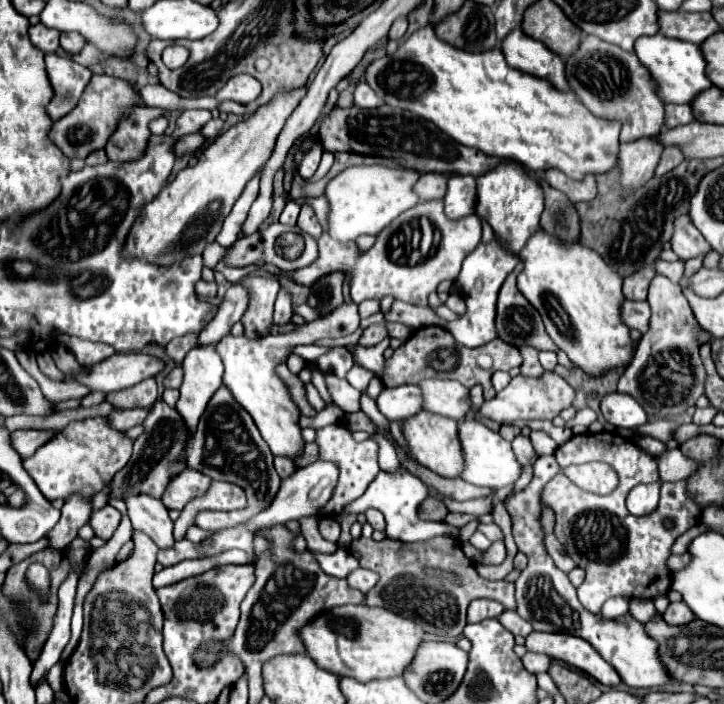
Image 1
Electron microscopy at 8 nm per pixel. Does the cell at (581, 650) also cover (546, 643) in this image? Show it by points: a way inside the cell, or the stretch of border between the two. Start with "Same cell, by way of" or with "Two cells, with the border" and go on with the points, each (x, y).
Same cell, by way of (553, 650)

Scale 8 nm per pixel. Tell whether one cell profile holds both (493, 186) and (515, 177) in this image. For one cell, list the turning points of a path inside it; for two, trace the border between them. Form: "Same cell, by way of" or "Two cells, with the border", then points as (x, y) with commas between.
Same cell, by way of (503, 175)

